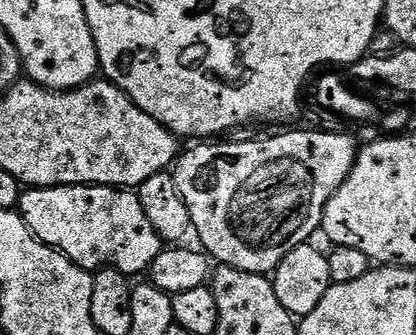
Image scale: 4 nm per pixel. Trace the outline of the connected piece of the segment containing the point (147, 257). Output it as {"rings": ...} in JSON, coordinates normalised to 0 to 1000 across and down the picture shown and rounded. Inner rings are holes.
{"rings":[[[156,549],[142,561],[75,561],[55,570],[41,630],[72,678],[72,693],[99,728],[149,755],[204,812],[233,815],[243,803],[274,800],[296,821],[322,830],[329,812],[349,815],[385,758],[394,719],[365,687],[365,663],[346,639],[346,615],[320,570],[281,555],[219,555],[212,549]]]}

